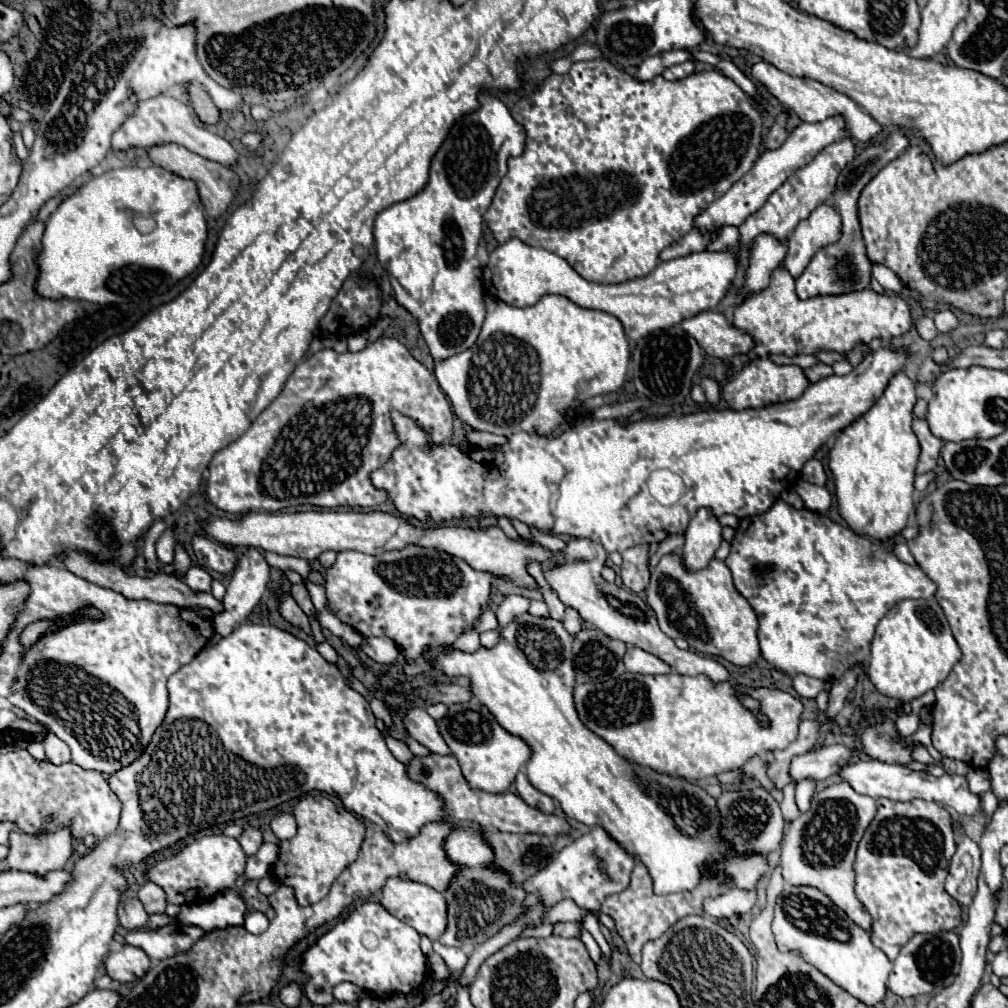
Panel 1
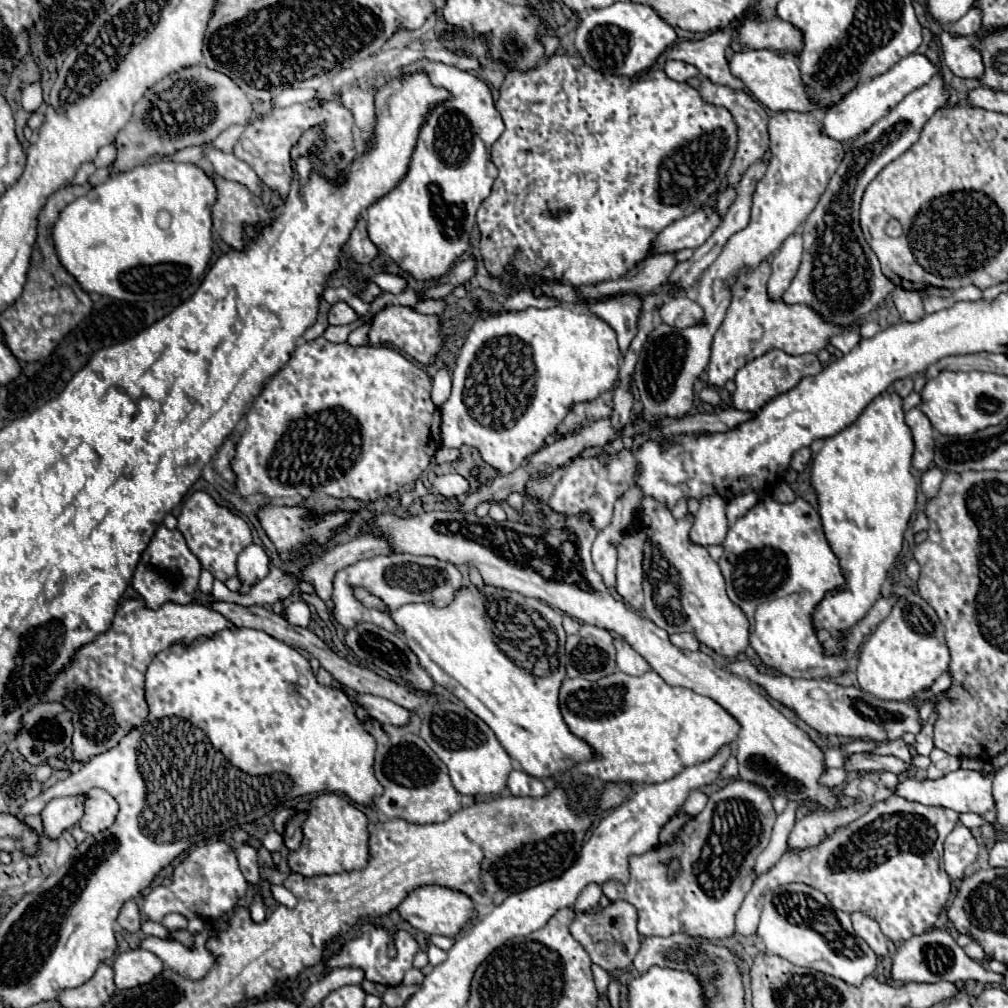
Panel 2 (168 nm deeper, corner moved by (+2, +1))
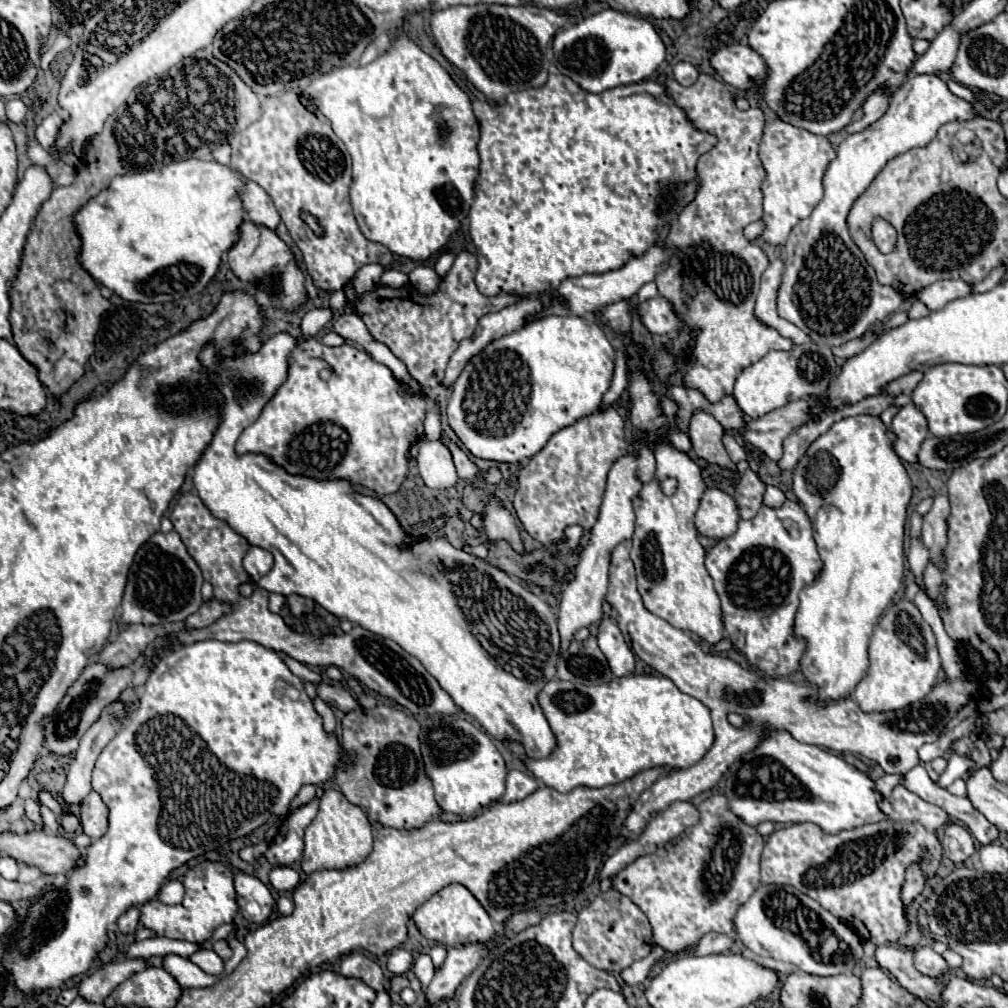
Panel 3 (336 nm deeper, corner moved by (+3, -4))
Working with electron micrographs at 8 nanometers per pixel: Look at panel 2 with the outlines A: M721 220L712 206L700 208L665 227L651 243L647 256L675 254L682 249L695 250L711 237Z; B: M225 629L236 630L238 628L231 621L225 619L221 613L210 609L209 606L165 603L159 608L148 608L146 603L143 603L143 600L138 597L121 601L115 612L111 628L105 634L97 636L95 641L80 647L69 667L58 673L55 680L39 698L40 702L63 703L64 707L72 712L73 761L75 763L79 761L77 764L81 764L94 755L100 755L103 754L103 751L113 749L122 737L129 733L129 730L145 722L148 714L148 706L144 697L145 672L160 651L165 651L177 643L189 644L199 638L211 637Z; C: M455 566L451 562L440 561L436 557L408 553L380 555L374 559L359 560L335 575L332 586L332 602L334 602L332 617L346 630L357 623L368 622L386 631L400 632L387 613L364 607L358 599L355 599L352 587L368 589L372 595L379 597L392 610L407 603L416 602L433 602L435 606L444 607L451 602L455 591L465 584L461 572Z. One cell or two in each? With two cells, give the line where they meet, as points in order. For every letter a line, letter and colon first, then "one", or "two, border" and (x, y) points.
A: one
B: one
C: one

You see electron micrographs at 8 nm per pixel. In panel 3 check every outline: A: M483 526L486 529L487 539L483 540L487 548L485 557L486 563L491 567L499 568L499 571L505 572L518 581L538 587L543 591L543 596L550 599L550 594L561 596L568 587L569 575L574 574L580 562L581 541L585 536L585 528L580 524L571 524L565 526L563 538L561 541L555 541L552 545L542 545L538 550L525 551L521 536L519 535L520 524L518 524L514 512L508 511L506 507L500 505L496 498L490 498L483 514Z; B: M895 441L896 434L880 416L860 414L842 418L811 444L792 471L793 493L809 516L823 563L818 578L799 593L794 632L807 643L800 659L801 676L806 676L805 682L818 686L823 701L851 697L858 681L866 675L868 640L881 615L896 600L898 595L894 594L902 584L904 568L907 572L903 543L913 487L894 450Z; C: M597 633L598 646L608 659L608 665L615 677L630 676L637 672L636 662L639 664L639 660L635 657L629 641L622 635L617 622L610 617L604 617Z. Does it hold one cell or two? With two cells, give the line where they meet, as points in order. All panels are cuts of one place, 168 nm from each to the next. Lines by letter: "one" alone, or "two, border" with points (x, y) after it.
A: two, border (487, 540), (504, 538), (517, 550), (524, 551)
B: one
C: one

